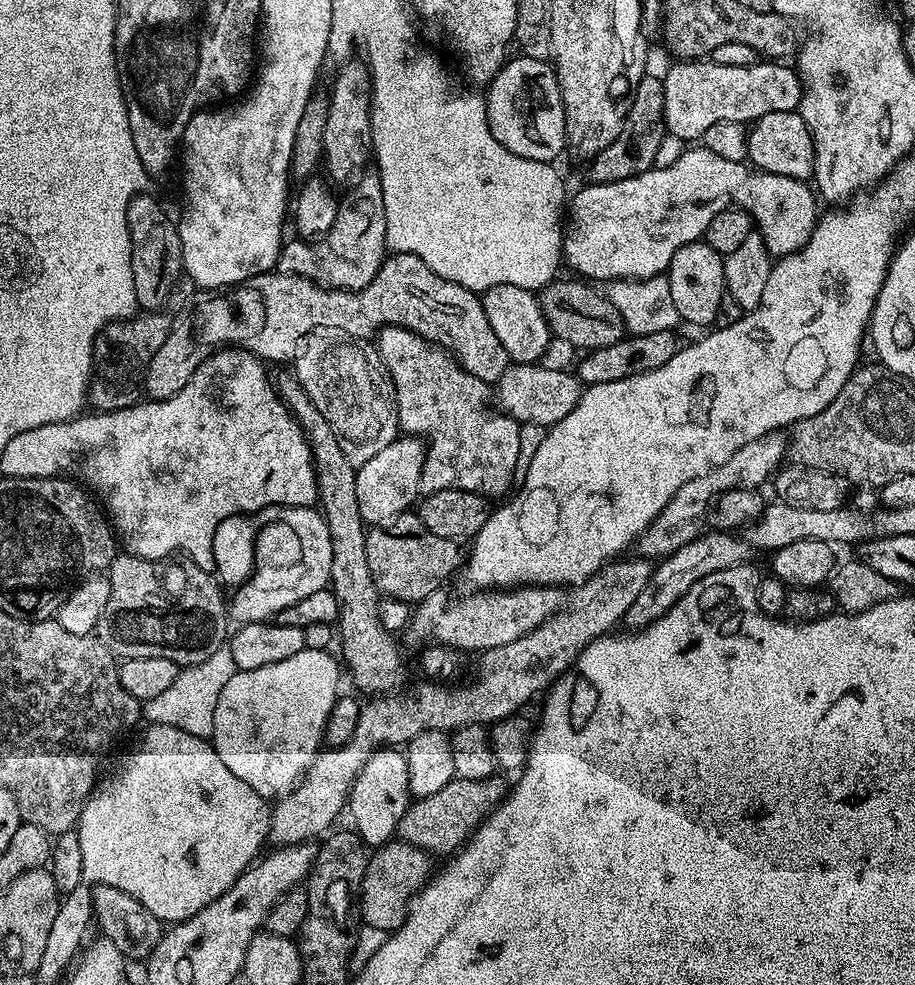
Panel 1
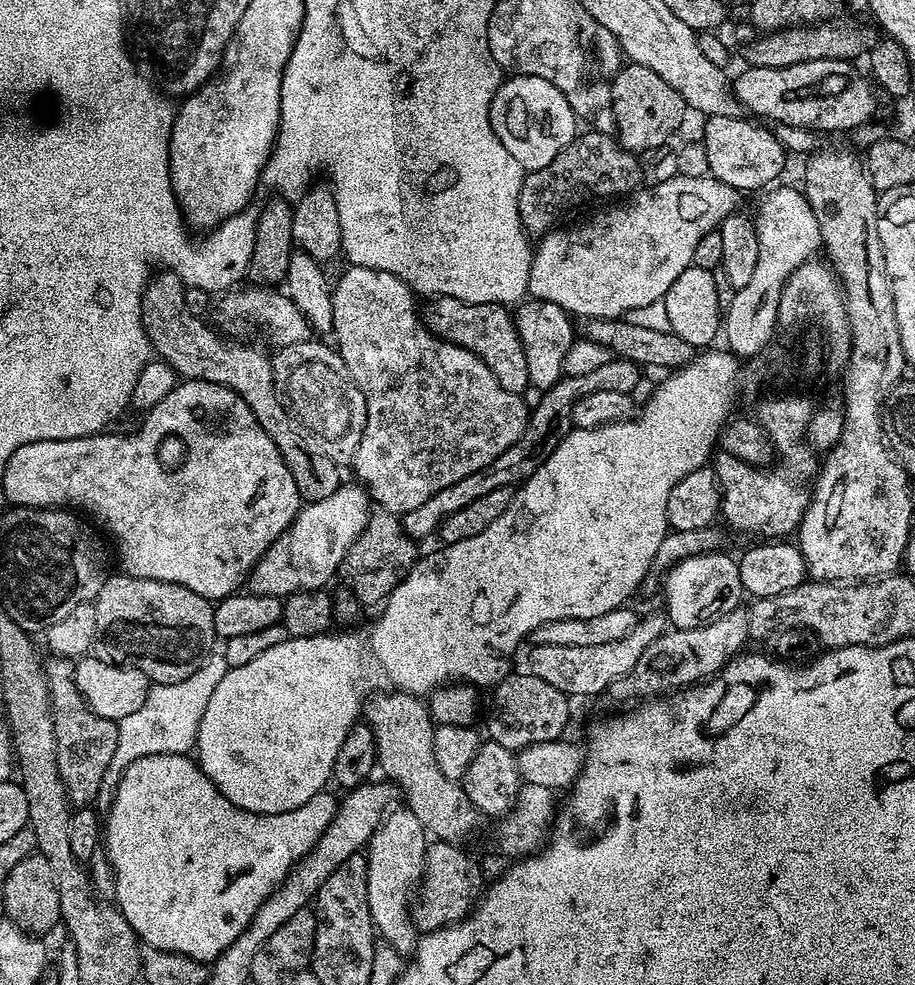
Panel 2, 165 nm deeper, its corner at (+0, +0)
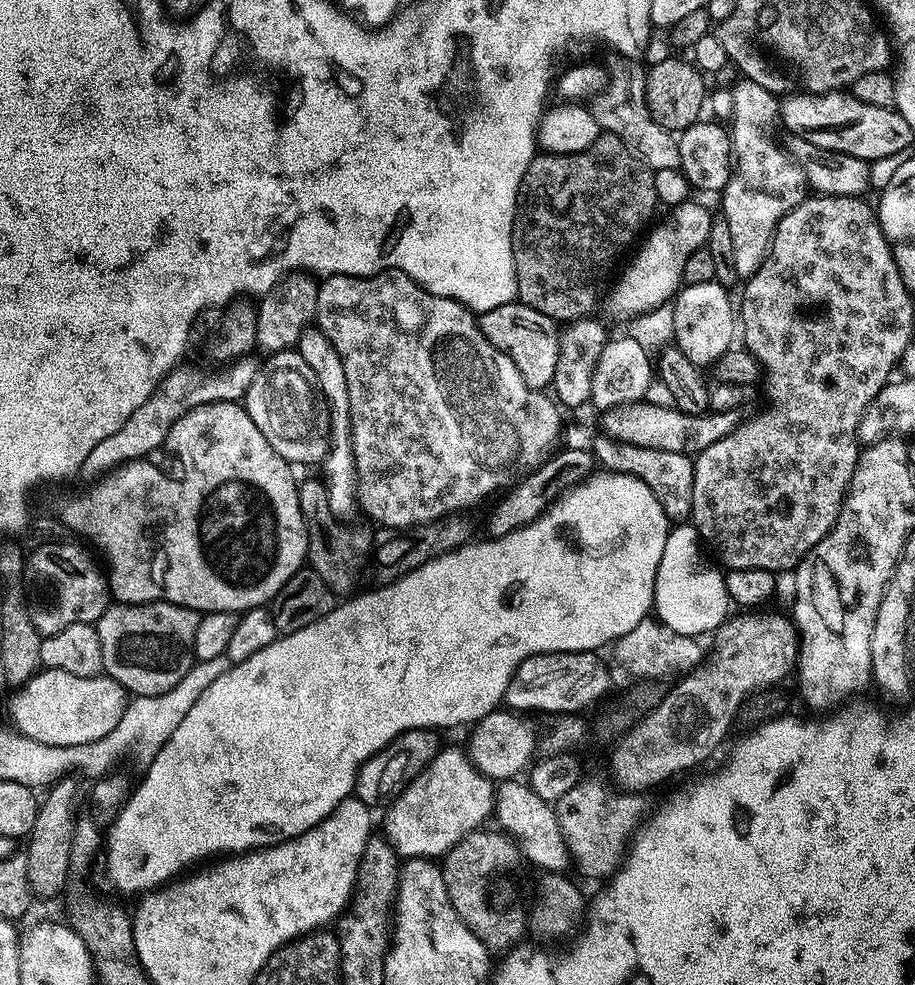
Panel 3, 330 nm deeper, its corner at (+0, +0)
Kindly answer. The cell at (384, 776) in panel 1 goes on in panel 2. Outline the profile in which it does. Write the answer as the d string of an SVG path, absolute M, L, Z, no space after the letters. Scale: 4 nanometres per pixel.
M407 806L395 808L393 807L381 820L376 833L368 839L366 845L368 901L372 922L383 943L390 944L398 952L408 954L418 943L418 929L413 923L410 905L413 903L418 885L424 878L430 840L422 822L418 822L411 808Z

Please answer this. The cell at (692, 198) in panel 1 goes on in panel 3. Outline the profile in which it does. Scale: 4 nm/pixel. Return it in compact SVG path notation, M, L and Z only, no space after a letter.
M685 202L673 207L668 212L669 216L643 237L644 245L642 240L635 249L636 257L629 262L628 269L621 274L620 281L613 286L612 293L608 296L610 315L617 316L621 322L627 322L633 316L640 316L651 308L669 303L675 297L684 279L686 260L690 254L707 245L714 219L713 213L708 213L700 204L692 203Z

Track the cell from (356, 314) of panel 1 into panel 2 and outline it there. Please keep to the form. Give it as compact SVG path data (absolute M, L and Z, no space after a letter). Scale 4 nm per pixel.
M438 296L431 301L428 309L423 309L422 319L428 325L428 331L440 337L442 340L449 340L452 344L462 346L473 352L486 366L496 375L498 382L506 386L506 390L520 394L523 388L529 387L528 366L524 346L520 341L519 330L516 329L516 322L513 313L503 304L471 304L465 300L459 300L453 296Z

